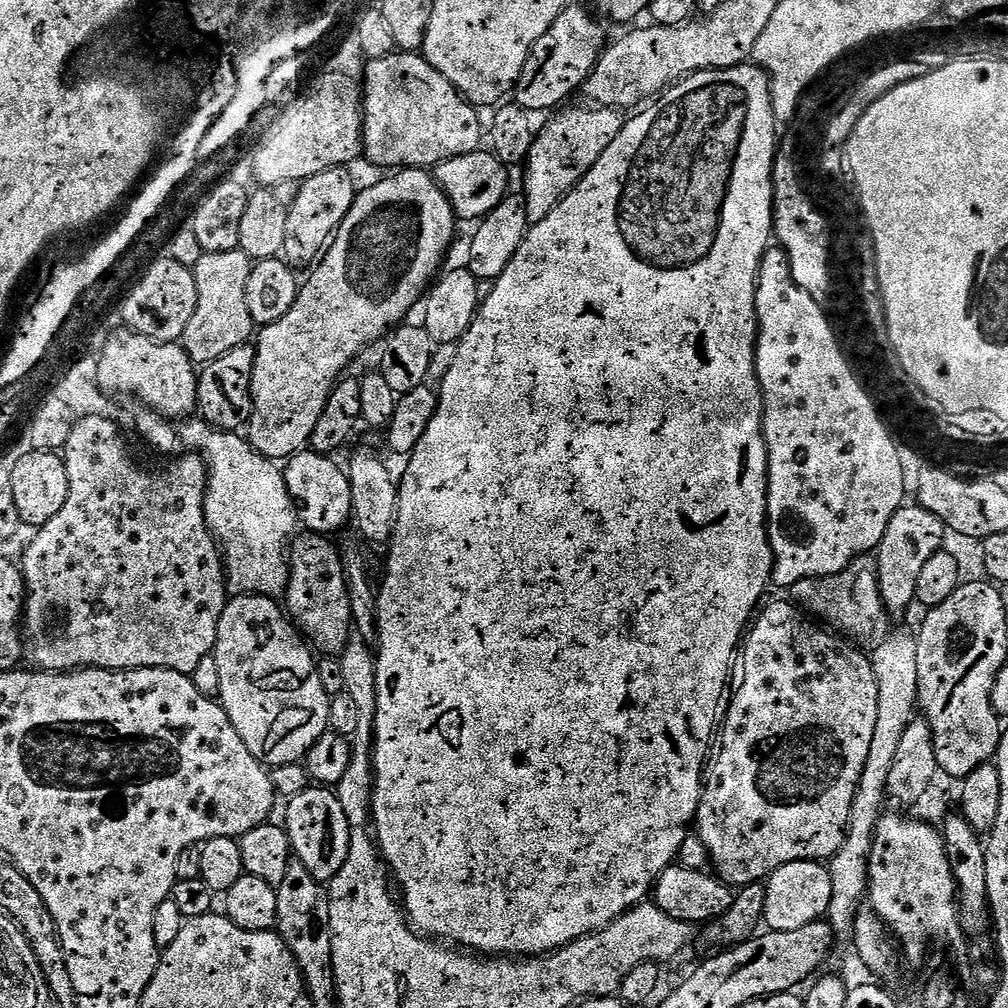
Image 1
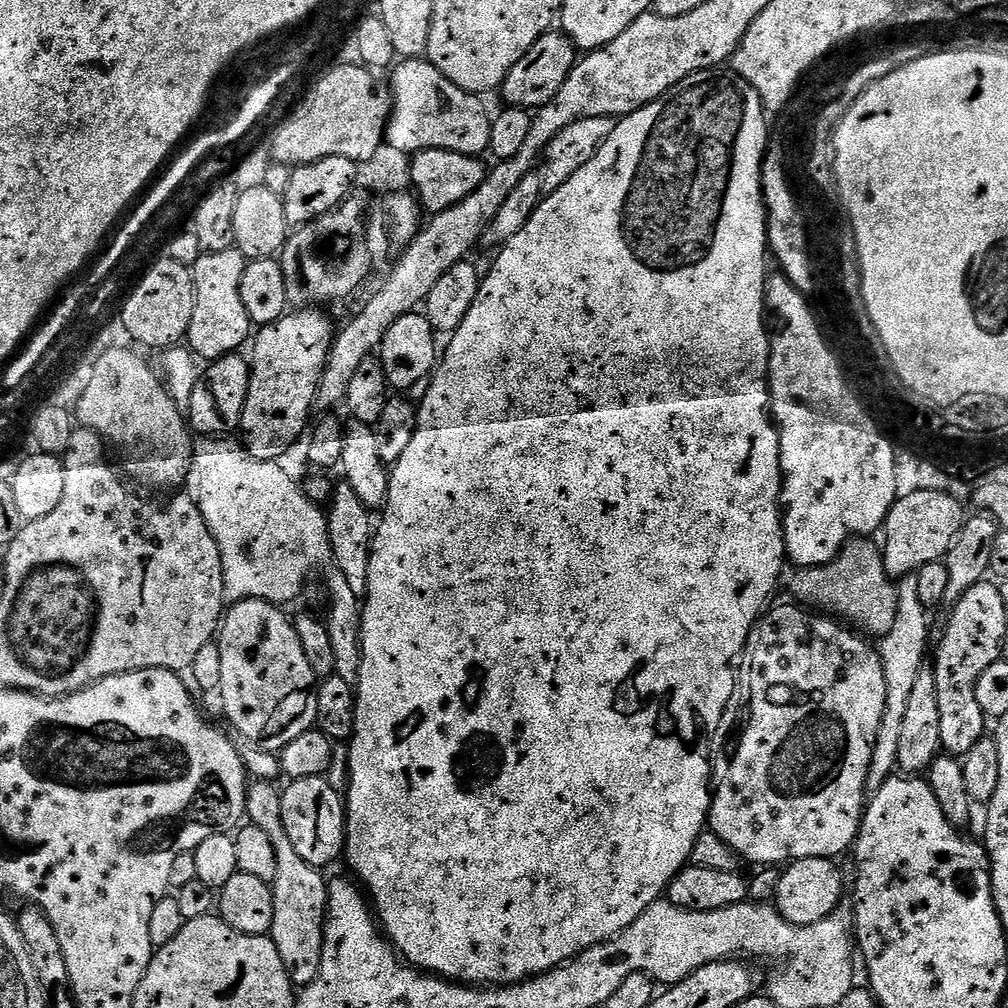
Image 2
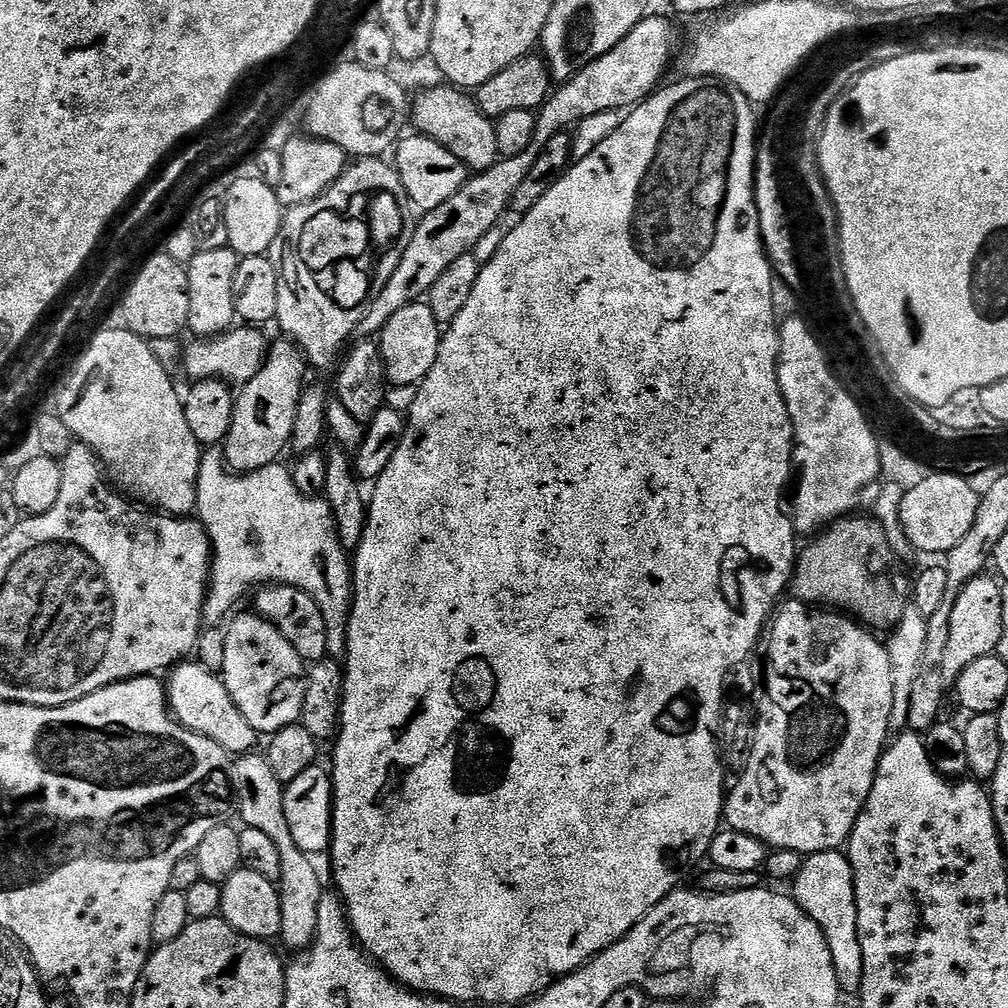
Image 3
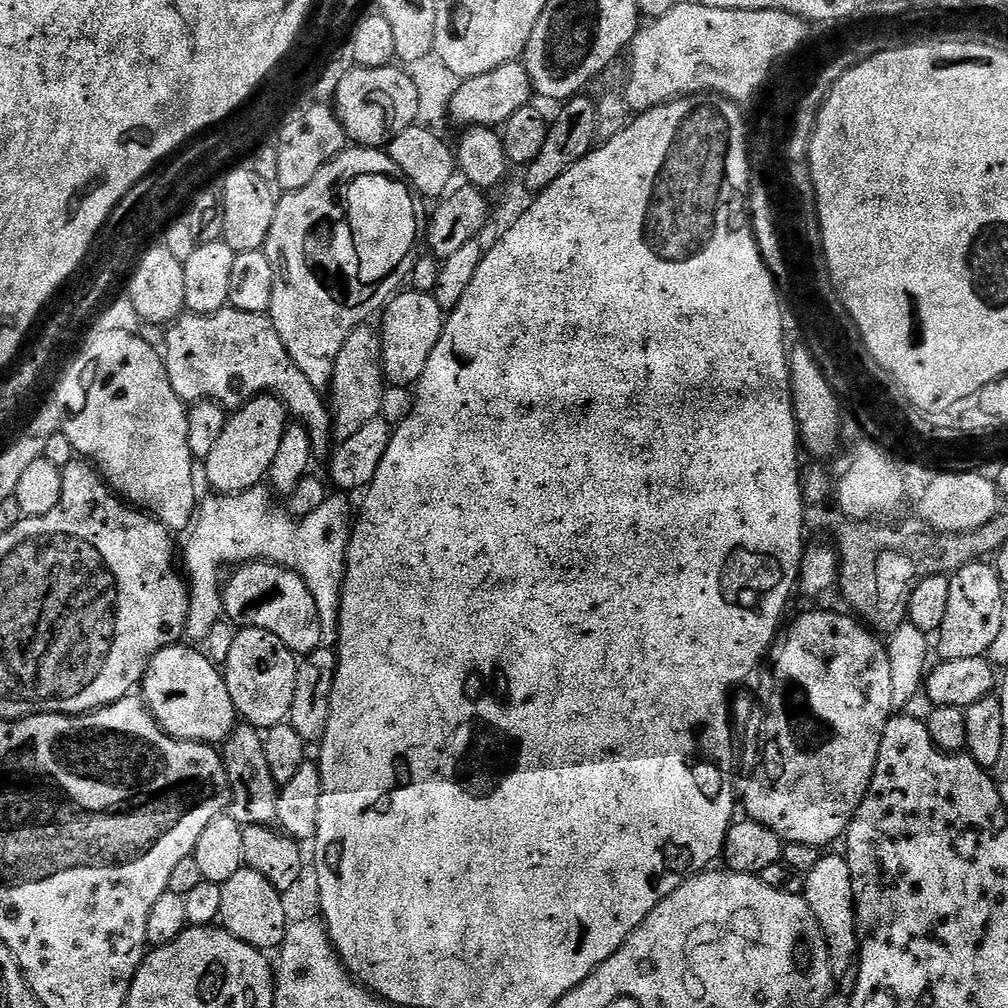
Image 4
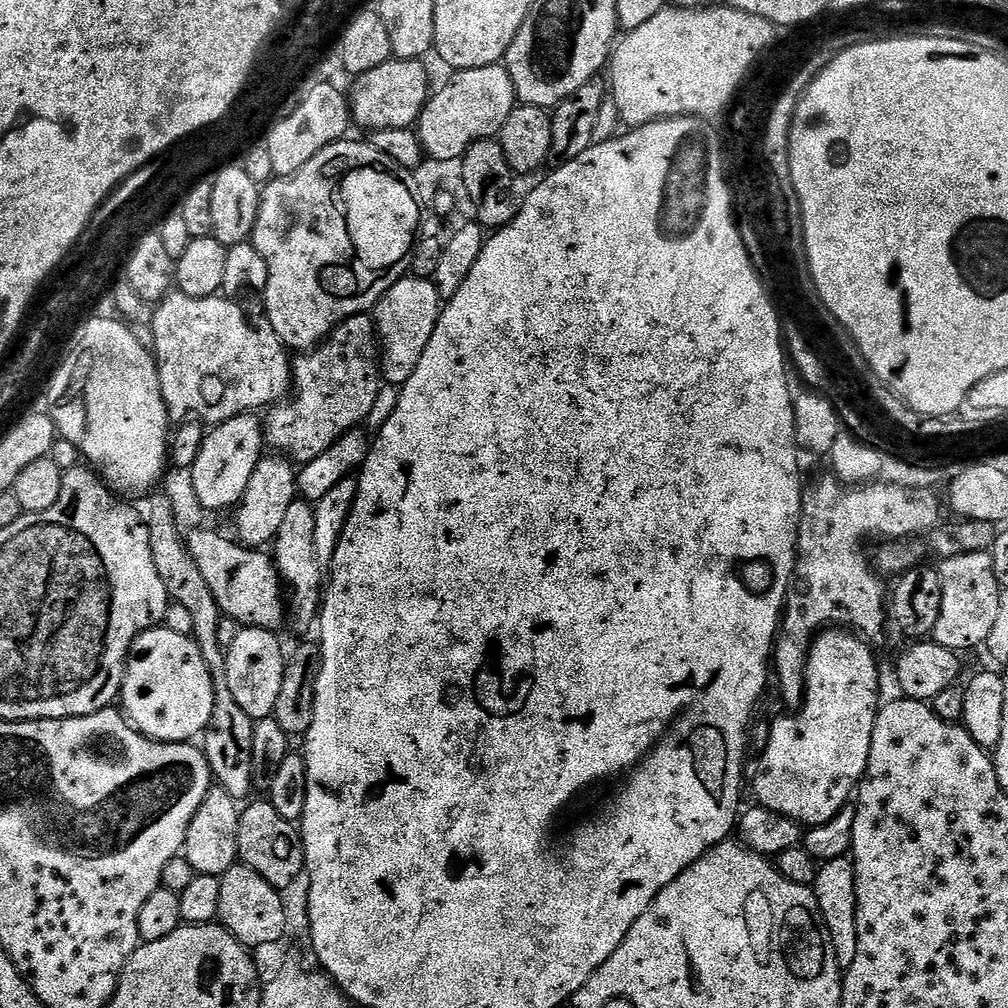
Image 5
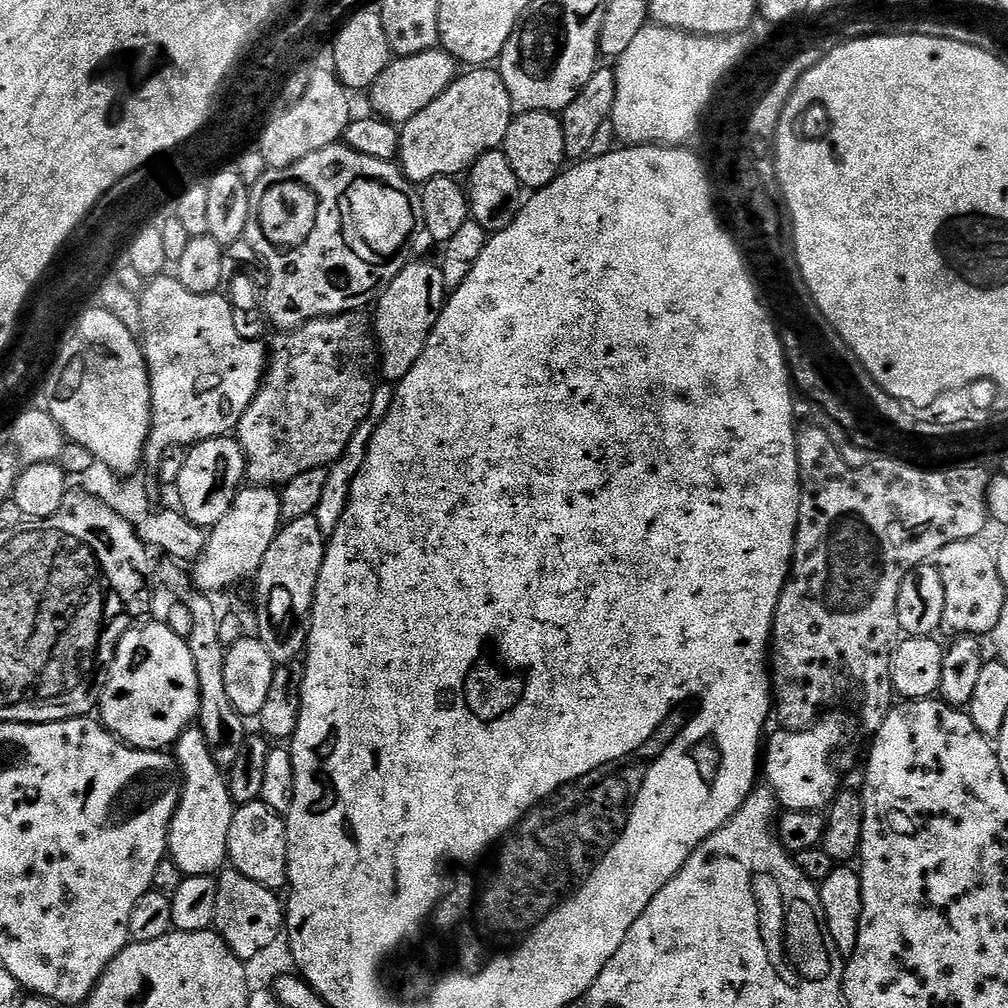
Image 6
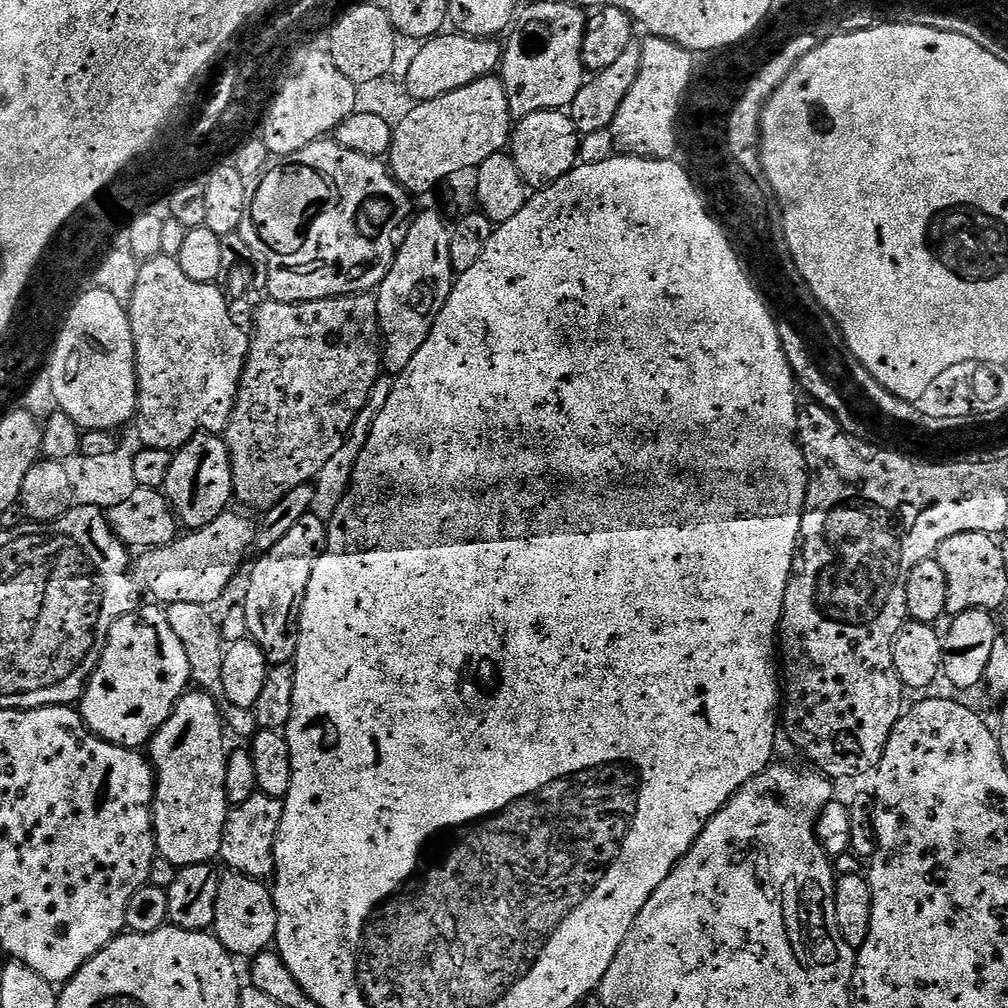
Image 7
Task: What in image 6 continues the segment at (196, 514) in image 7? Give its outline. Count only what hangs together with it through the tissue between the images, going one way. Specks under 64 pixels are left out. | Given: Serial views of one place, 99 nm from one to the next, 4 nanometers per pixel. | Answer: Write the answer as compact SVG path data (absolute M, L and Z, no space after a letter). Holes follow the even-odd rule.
M231 435L215 436L209 440L201 440L187 449L185 464L174 481L174 488L180 495L179 507L184 516L198 527L210 530L230 510L236 495L246 480L248 459L244 456L244 448L239 439Z

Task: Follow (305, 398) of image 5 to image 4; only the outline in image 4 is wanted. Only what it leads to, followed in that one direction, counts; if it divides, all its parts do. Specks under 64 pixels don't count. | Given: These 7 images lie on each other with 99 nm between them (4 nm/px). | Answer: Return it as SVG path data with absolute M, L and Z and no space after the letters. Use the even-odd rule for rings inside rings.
M372 326L355 328L342 346L332 374L330 413L335 431L341 437L346 437L354 434L366 422L377 419L381 415L380 403L384 400L384 388L386 381L380 333Z

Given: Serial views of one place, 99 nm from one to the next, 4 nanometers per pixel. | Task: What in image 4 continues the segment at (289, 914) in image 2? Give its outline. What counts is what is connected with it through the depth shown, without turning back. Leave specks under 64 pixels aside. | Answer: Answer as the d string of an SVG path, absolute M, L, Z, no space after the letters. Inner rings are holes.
M244 722L232 729L228 739L222 744L224 772L228 776L230 804L234 815L241 825L271 825L278 814L278 798L280 797L276 779L270 774L270 766L266 766L264 753L264 737L251 724Z

